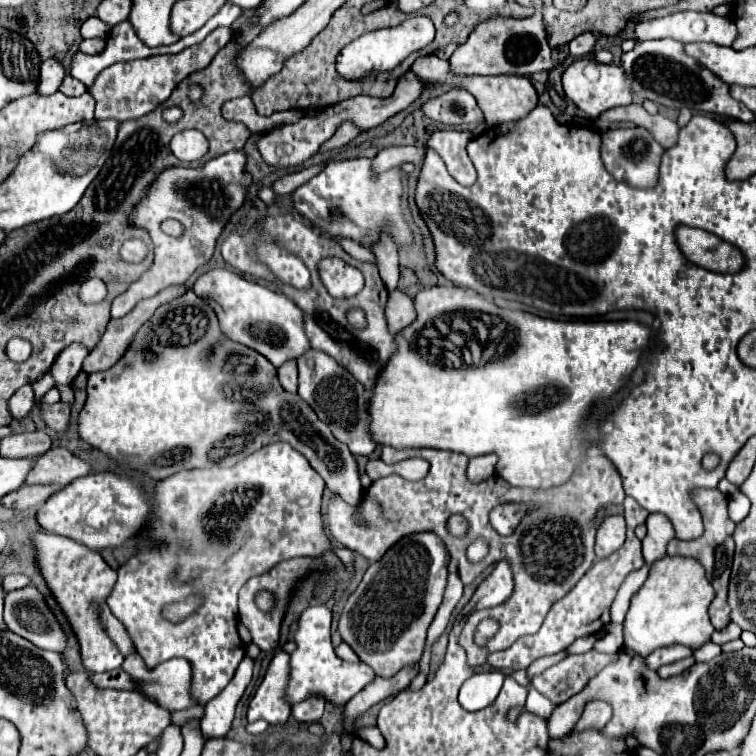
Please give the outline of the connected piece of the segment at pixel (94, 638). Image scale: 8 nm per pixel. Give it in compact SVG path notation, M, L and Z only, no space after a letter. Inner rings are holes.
M39 532L33 538L35 558L41 576L45 578L51 596L55 598L57 606L65 614L77 642L79 642L79 654L83 668L89 672L109 672L123 664L123 656L115 648L115 644L109 640L105 630L99 624L97 604L99 600L107 600L111 586L117 580L117 572L107 566L107 562L101 558L99 552L89 550L83 544L77 544L69 538Z

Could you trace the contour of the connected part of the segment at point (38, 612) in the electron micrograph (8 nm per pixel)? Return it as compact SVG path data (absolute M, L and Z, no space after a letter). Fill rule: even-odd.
M33 586L5 594L5 622L13 634L27 638L43 650L63 652L67 638Z

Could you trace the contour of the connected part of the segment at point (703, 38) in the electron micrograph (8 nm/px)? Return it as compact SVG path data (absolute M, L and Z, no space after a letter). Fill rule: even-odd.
M687 10L635 24L635 40L675 38L679 42L713 42L719 46L731 46L735 36L735 22L713 12Z

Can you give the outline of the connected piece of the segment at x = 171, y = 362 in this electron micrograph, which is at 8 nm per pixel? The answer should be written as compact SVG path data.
M193 290L159 306L153 318L139 328L133 344L113 368L89 374L87 402L77 416L77 432L83 442L101 450L119 466L127 466L151 480L167 478L179 470L233 466L251 452L283 440L309 460L331 494L341 496L351 506L363 498L359 466L347 446L331 434L329 426L317 418L299 394L287 394L279 386L277 370L267 358L221 334L211 306Z

